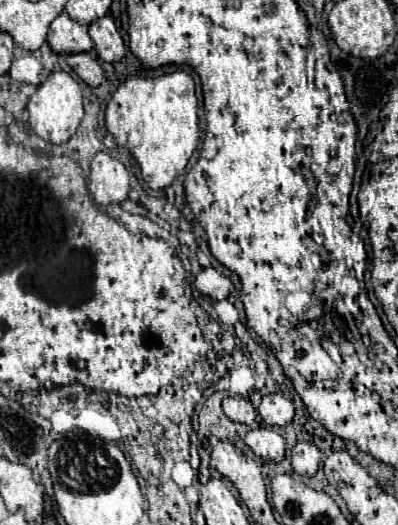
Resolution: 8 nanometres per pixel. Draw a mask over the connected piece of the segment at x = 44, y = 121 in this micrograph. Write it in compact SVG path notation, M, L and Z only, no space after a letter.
M63 70L51 72L49 78L29 98L27 112L29 112L29 126L39 138L51 144L65 144L75 134L83 118L83 94L77 80Z

